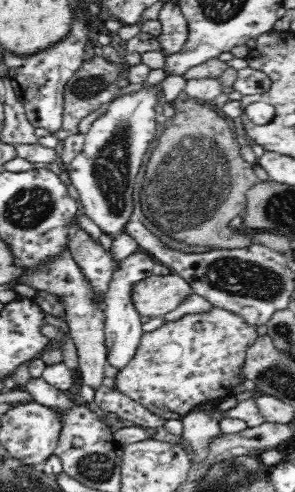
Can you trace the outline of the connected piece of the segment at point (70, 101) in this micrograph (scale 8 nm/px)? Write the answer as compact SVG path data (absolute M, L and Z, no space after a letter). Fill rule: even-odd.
M99 53L93 59L85 60L81 67L71 76L64 87L64 110L61 127L54 133L55 137L64 140L69 135L78 132L77 127L83 117L115 99L121 87L118 87L117 78L123 71L120 64L107 62Z

